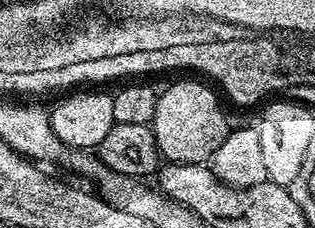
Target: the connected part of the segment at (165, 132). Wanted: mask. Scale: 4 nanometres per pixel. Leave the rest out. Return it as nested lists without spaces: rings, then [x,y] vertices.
[[[189,79],[193,80],[181,80],[158,95],[151,127],[157,139],[158,153],[166,161],[174,164],[205,164],[229,135],[231,124],[225,121],[225,112],[217,101],[218,93],[200,79]]]

